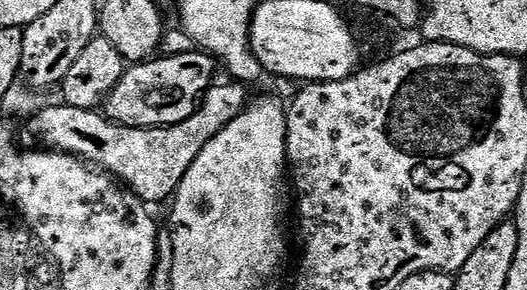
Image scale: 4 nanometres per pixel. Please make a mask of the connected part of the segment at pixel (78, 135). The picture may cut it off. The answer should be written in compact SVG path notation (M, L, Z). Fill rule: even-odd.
M213 83L205 92L204 99L196 105L190 118L177 124L165 124L163 128L122 126L91 108L71 108L63 102L53 103L25 123L28 125L24 128L23 143L32 146L35 140L41 140L45 149L69 152L71 156L79 156L86 163L115 176L145 202L167 201L175 197L186 170L190 170L194 158L202 154L206 142L213 140L249 103L249 89L245 85L220 83Z

